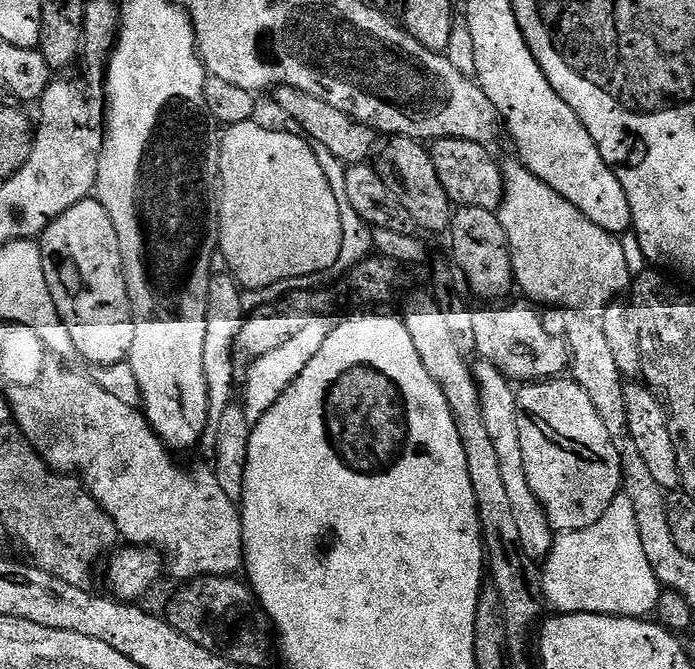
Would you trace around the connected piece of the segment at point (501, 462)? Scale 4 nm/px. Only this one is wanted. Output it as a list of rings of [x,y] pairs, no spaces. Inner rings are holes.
[[[480,358],[472,364],[472,378],[476,381],[476,396],[480,400],[482,419],[486,421],[486,431],[489,432],[491,440],[494,442],[494,451],[498,454],[498,467],[502,469],[502,482],[506,485],[506,499],[512,503],[512,512],[518,526],[522,550],[532,560],[542,562],[550,554],[554,533],[550,526],[550,518],[546,518],[546,510],[542,502],[534,495],[534,490],[530,490],[530,481],[526,478],[526,462],[522,462],[522,437],[518,435],[518,406],[516,405],[517,389],[513,381],[507,376],[503,376],[491,362]]]

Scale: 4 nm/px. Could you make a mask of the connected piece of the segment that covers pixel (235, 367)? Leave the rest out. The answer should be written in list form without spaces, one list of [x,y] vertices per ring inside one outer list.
[[[316,316],[310,322],[306,322],[306,326],[302,326],[302,330],[298,330],[298,334],[294,334],[294,338],[289,338],[283,346],[278,346],[278,350],[274,350],[270,354],[262,354],[253,360],[240,353],[233,355],[230,376],[234,385],[244,385],[242,407],[248,420],[251,422],[260,420],[270,410],[272,403],[291,386],[294,378],[298,378],[298,374],[302,374],[302,370],[306,370],[310,358],[314,358],[314,354],[318,354],[322,342],[326,342],[326,338],[332,333],[334,324],[333,321],[330,321],[328,316]]]

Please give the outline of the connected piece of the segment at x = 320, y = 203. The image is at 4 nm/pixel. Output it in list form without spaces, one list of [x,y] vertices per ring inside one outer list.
[[[255,119],[247,120],[241,124],[231,125],[228,132],[218,140],[218,151],[220,153],[220,175],[218,177],[218,252],[228,263],[230,271],[236,275],[236,280],[241,285],[236,285],[236,280],[232,276],[213,275],[208,291],[208,327],[214,330],[214,344],[220,348],[231,349],[235,345],[237,334],[244,325],[246,311],[242,306],[240,297],[242,289],[260,288],[271,286],[276,282],[282,282],[283,279],[300,279],[304,280],[308,276],[316,276],[319,272],[328,272],[337,267],[339,254],[342,250],[342,223],[339,217],[339,206],[334,193],[330,190],[330,185],[326,182],[326,177],[322,174],[322,169],[318,166],[318,159],[314,156],[314,150],[311,143],[303,135],[292,132],[275,132],[272,128],[263,128],[262,125],[256,124]]]

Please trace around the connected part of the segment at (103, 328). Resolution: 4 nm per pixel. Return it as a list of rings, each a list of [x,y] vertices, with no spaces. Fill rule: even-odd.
[[[95,198],[78,202],[46,226],[38,243],[46,286],[50,286],[54,306],[70,330],[77,353],[95,366],[125,363],[134,346],[134,322],[118,234],[110,214]]]

